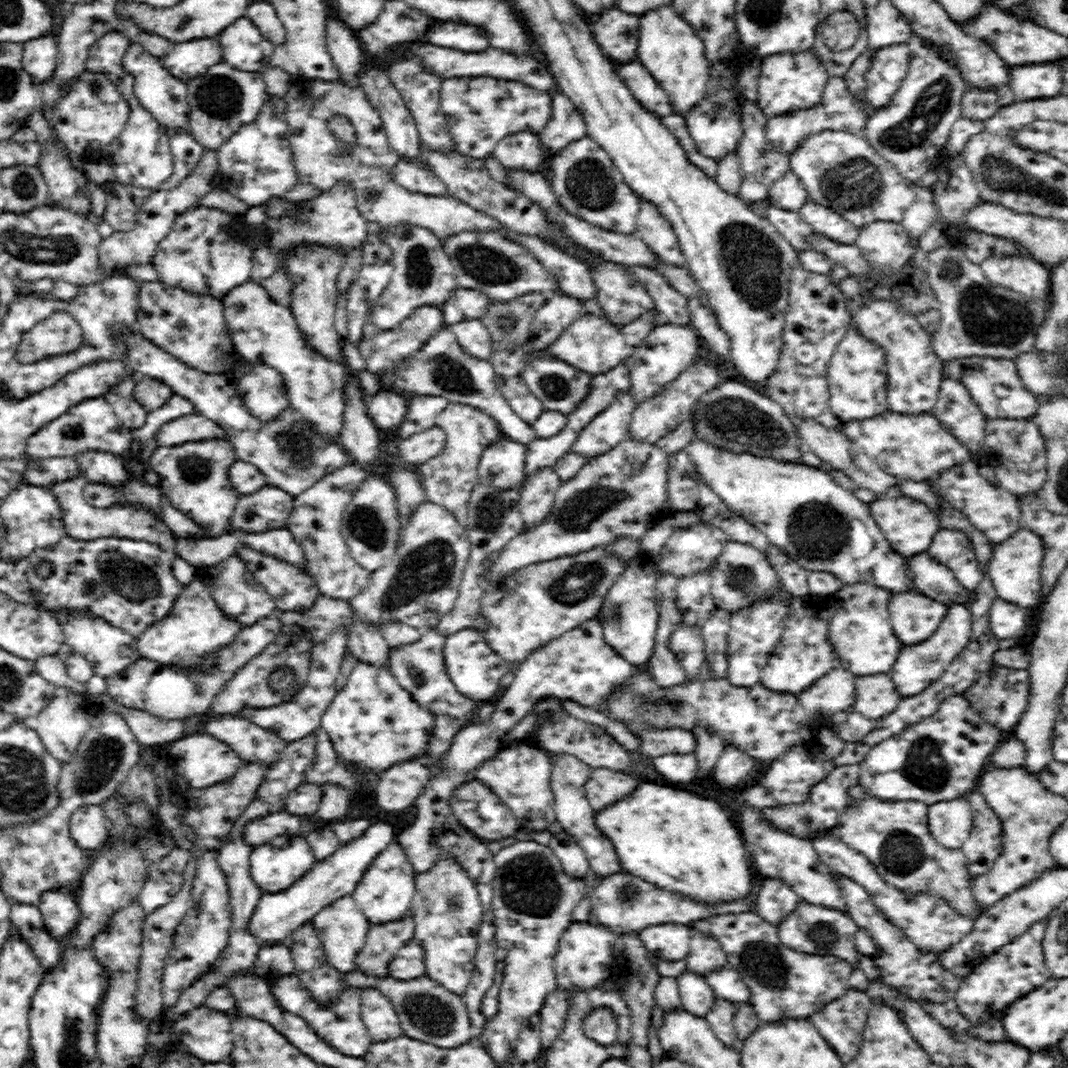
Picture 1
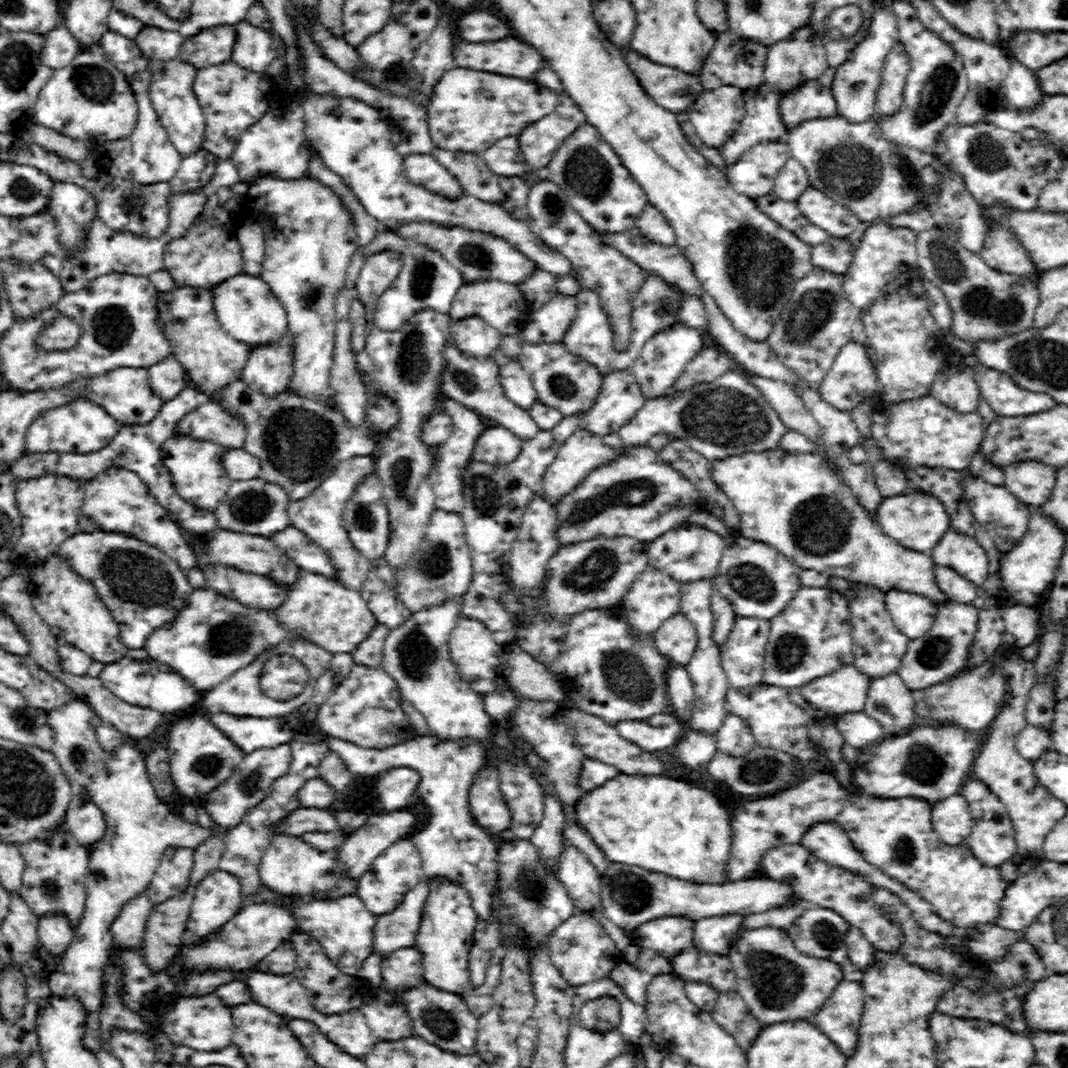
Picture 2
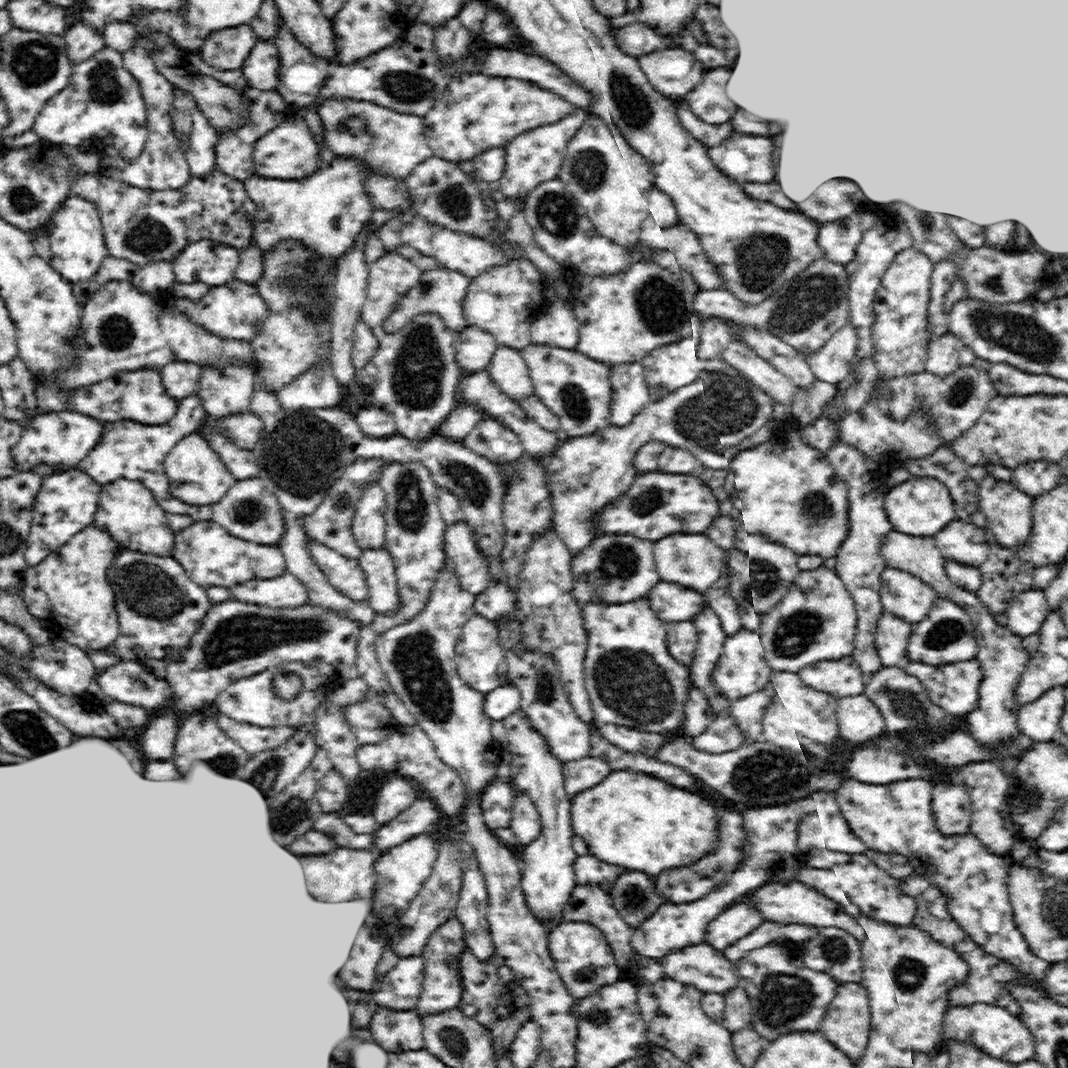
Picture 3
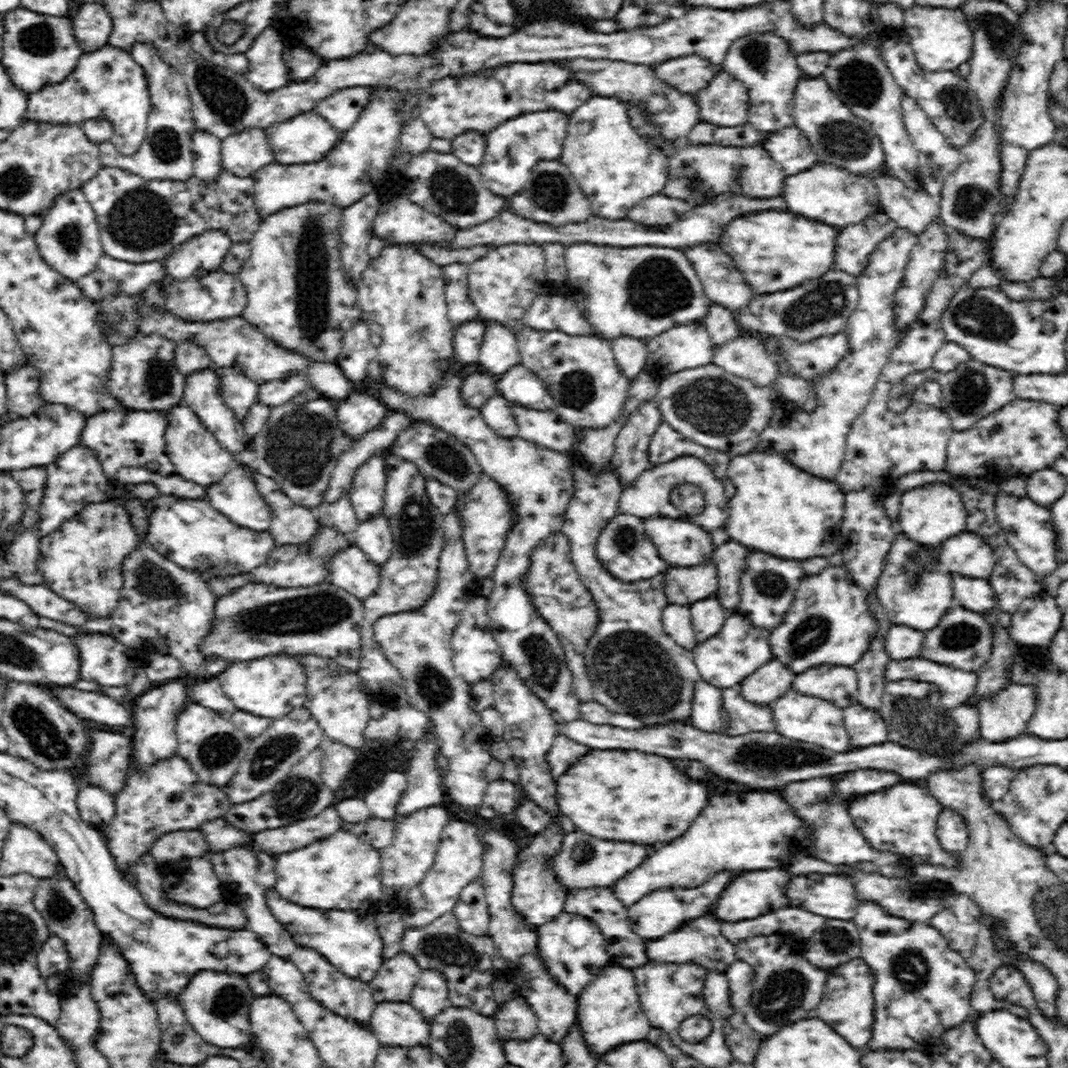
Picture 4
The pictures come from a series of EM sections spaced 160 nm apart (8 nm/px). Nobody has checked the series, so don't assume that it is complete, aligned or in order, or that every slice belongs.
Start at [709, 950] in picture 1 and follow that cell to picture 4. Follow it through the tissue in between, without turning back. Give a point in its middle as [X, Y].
[760, 892]

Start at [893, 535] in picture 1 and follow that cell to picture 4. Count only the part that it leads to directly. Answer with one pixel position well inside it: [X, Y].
[930, 515]

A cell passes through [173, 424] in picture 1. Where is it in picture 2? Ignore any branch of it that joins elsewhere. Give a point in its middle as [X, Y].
[210, 422]

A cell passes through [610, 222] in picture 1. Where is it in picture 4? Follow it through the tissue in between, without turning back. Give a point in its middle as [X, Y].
[617, 168]

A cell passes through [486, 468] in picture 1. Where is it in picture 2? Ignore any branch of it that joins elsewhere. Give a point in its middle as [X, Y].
[496, 445]

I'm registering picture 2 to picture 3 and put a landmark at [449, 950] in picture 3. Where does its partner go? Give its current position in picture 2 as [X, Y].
[446, 940]

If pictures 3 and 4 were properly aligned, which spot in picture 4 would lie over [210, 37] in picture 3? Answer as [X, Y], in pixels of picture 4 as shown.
[207, 27]

